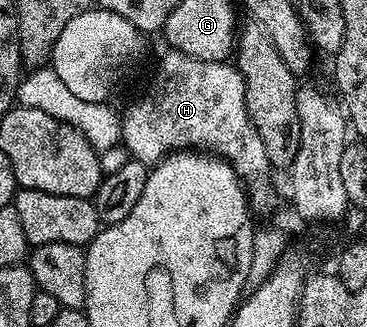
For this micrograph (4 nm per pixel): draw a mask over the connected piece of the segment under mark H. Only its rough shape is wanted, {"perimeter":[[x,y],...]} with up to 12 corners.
{"perimeter":[[163,48],[121,114],[121,144],[153,167],[197,147],[274,205],[272,154],[229,60]]}

